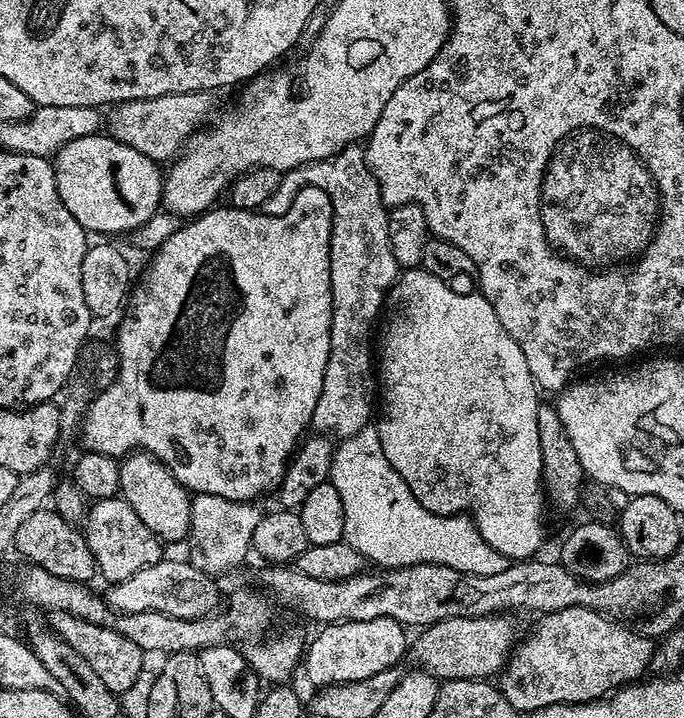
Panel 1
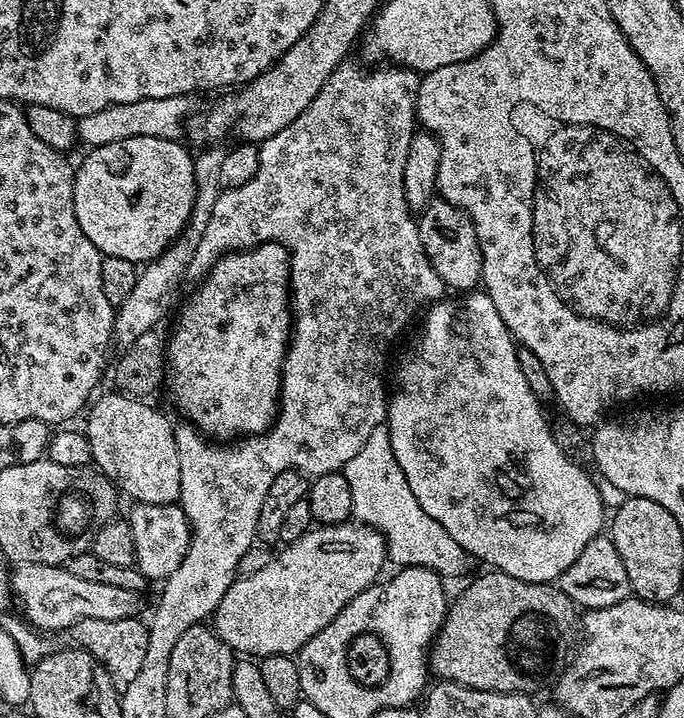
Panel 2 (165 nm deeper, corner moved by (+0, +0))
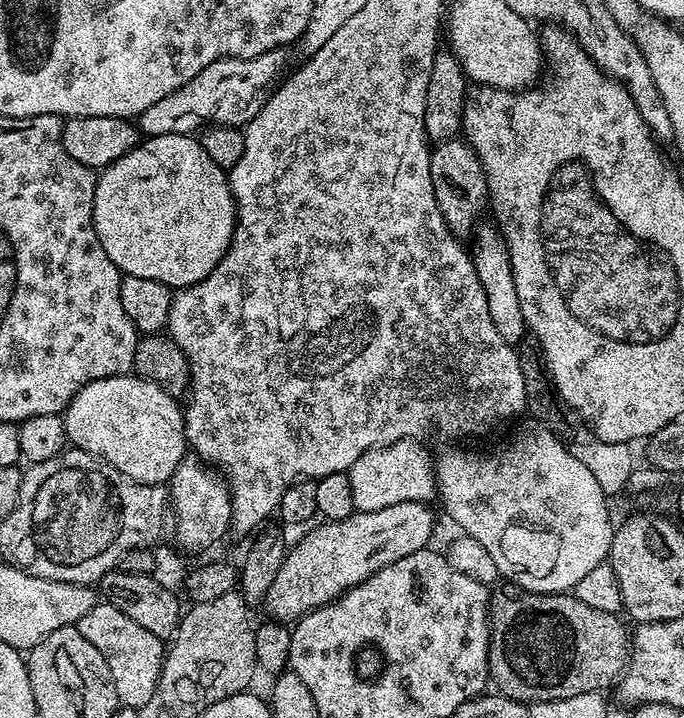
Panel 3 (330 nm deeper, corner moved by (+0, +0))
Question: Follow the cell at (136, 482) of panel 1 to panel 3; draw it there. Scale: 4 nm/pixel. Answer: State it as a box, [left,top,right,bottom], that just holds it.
[62,374,189,485]

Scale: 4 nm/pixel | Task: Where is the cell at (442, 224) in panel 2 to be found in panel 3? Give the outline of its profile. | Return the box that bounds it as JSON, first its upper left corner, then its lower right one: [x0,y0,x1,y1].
[430,138,489,237]

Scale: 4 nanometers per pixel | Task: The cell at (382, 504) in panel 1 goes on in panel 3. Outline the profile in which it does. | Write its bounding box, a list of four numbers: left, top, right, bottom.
[348,439,437,512]

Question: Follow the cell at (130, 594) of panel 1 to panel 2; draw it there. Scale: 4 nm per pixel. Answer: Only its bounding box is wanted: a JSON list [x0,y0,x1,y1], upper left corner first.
[11,562,141,632]

